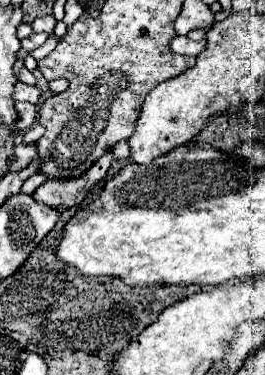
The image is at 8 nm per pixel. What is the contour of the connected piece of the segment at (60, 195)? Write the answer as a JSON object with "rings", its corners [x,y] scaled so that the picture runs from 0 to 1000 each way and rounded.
{"rings":[[[411,403],[396,419],[381,419],[381,429],[366,429],[366,440],[351,440],[351,451],[336,451],[336,461],[321,461],[321,472],[298,472],[291,483],[170,483],[132,504],[125,531],[147,547],[177,547],[215,563],[268,557],[328,531],[343,504],[404,467],[419,429],[426,413]]]}

